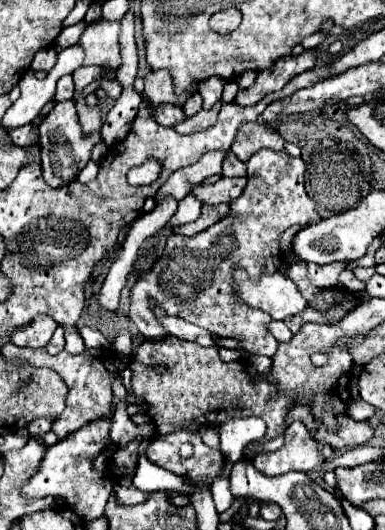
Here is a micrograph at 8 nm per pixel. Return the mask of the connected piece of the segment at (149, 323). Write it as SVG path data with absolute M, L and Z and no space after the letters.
M259 149L257 153L253 153L253 157L247 161L247 189L229 205L229 217L223 217L221 221L211 225L207 231L203 231L195 237L169 235L155 267L147 275L143 275L135 281L135 285L131 289L129 319L137 325L137 329L147 339L161 339L165 335L163 327L157 323L157 319L151 311L151 301L155 301L155 303L163 305L163 309L169 315L177 315L189 323L197 323L199 327L203 327L219 337L237 339L247 353L273 357L277 351L277 339L267 331L267 323L271 321L271 317L259 309L243 305L233 295L235 283L231 277L231 269L233 269L233 265L239 265L239 267L247 269L247 273L253 279L261 277L263 273L275 273L275 269L283 261L283 253L279 251L281 233L291 225L307 225L309 221L319 219L319 215L315 211L315 201L305 193L303 175L305 175L305 161L291 157L287 151Z

